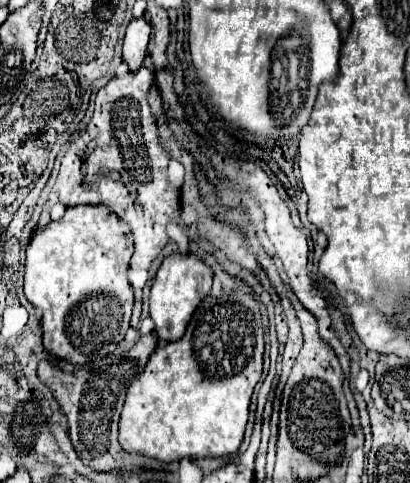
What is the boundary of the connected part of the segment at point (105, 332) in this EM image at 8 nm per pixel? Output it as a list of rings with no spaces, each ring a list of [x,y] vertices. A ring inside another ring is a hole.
[[[105,205],[71,207],[59,221],[35,231],[25,259],[25,297],[43,311],[47,353],[85,365],[109,355],[123,341],[133,309],[133,291],[127,281],[131,253],[129,227]]]

